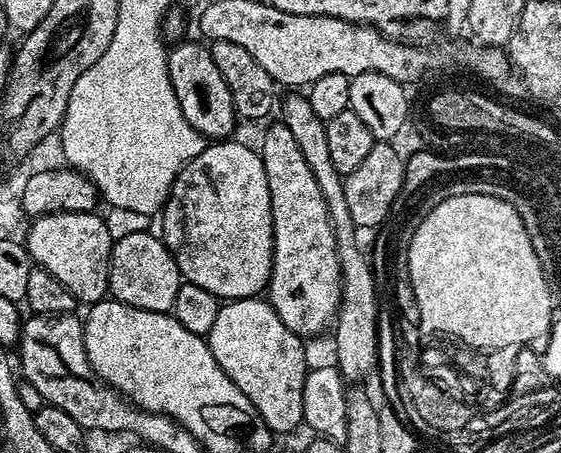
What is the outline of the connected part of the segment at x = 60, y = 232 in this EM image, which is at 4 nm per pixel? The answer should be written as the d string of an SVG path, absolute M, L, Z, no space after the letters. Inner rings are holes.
M96 212L73 214L44 214L31 223L26 245L33 263L58 276L70 288L77 303L105 301L108 294L108 257L112 255L114 234Z

